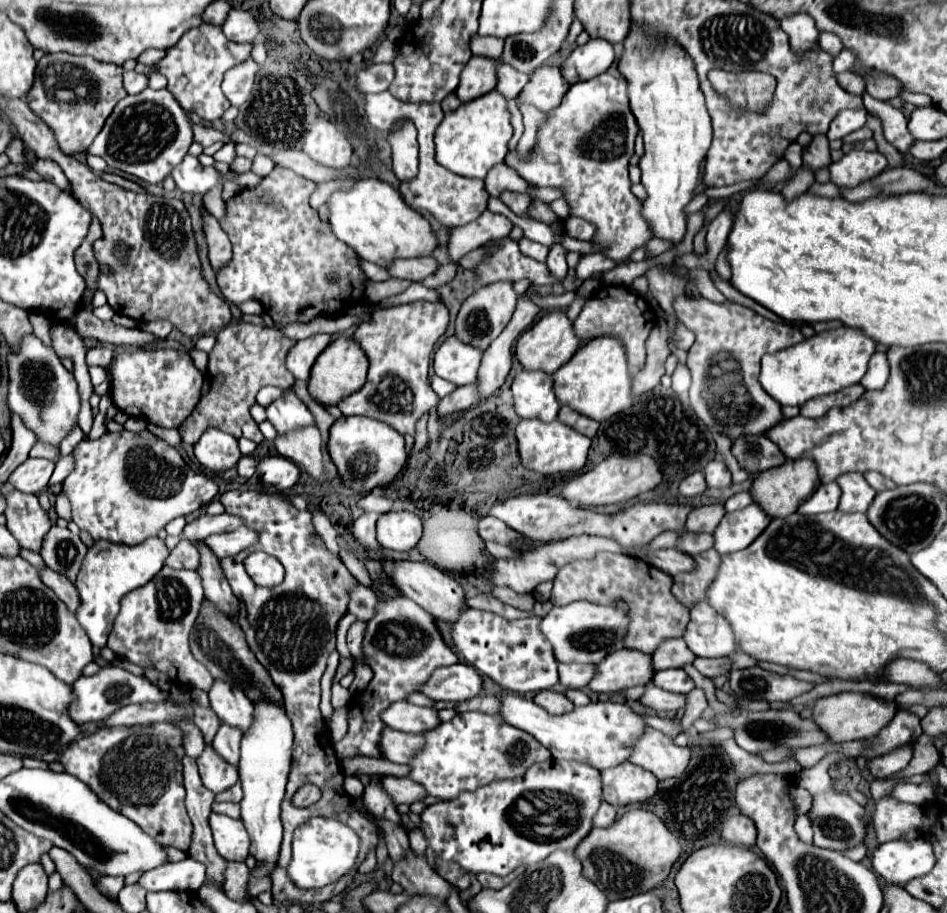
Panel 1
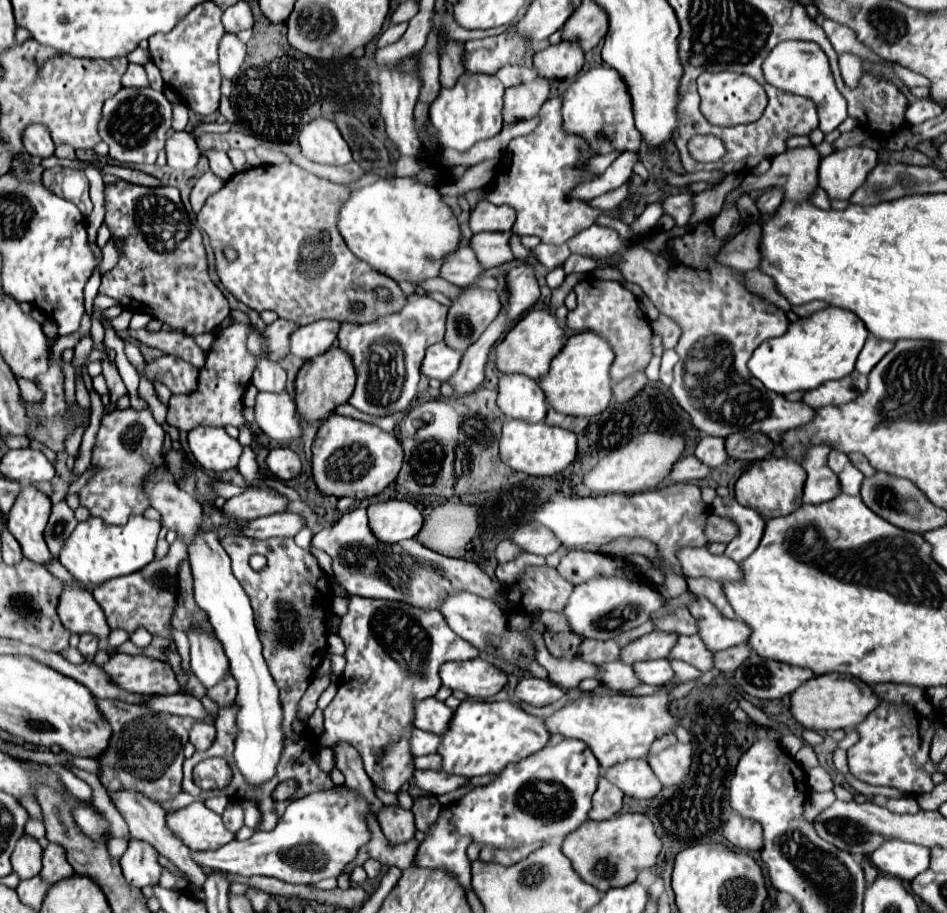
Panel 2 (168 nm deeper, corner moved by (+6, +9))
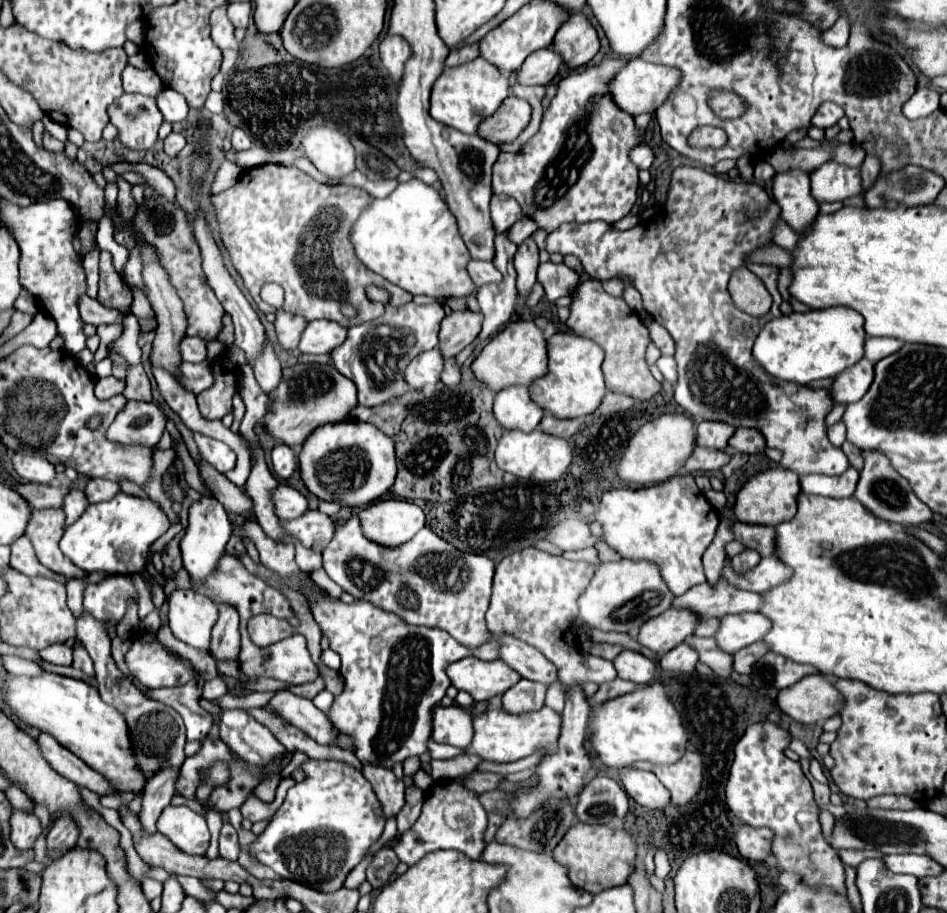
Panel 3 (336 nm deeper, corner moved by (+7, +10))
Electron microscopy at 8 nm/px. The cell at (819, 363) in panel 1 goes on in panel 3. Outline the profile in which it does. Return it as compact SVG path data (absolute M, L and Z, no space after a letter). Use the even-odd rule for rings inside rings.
M849 307L791 313L769 321L761 329L753 345L753 359L761 369L779 381L807 385L817 379L835 377L853 367L863 357L865 337L867 333L863 331L863 315Z

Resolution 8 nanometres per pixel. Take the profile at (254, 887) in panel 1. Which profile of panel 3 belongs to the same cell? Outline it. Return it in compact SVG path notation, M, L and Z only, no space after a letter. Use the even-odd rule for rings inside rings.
M365 857L365 859L363 859L363 861L361 861L361 863L359 863L359 865L357 865L349 875L347 875L347 879L345 879L343 885L349 887L349 889L353 889L353 887L357 889L359 883L365 879L365 867L369 865L369 861L371 861L371 857Z

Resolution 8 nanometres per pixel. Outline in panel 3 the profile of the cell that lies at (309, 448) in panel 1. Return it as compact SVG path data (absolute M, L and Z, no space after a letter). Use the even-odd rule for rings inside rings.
M267 341L267 345L265 345L263 355L255 361L253 371L255 371L255 379L257 379L259 387L261 387L261 391L263 391L265 395L269 395L271 391L277 389L277 385L279 385L279 381L281 381L283 375L281 375L279 359L275 357L273 347L271 347L269 341Z

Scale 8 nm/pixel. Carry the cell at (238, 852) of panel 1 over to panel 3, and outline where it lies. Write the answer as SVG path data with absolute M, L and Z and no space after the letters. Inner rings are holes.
M167 805L157 821L157 831L185 853L205 855L209 849L211 833L207 829L207 821L201 813L189 809L187 805Z

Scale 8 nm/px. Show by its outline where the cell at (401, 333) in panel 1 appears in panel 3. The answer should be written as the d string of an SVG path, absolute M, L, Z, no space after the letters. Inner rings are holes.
M413 301L403 307L387 307L387 313L375 321L351 327L347 339L331 353L333 365L357 385L357 399L363 407L383 405L395 397L405 395L411 387L405 381L405 369L413 357L437 347L439 323L445 311L439 303L415 305Z

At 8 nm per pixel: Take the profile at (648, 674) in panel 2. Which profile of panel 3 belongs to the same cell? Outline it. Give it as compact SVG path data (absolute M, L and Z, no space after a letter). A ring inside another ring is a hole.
M625 649L613 661L613 665L621 679L627 679L627 681L633 681L639 685L651 683L655 679L655 671L657 671L657 665L651 659L647 659L645 655L637 653L637 651L629 651L629 649Z

